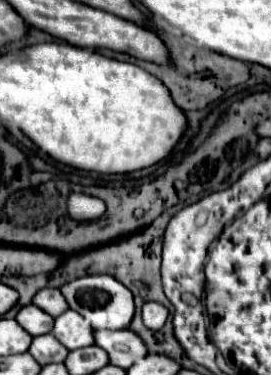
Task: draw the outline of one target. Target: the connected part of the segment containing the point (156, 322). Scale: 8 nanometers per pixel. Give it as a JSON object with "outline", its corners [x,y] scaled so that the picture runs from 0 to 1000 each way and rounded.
{"outline":[[[531,808],[524,856],[531,856],[531,867],[546,877],[583,883],[605,867],[613,845],[620,845],[620,824],[605,813],[590,813],[590,808]]]}

